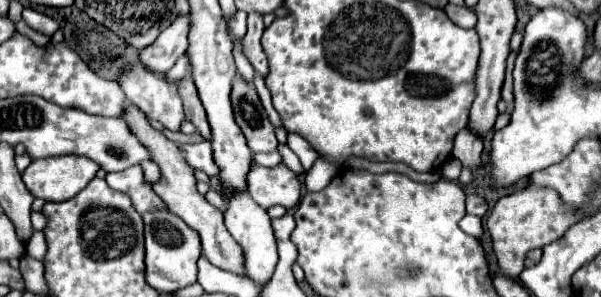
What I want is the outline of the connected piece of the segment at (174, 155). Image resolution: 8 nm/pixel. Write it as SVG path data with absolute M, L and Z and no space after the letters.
M128 106L124 112L124 118L128 122L128 126L134 130L134 134L140 138L140 142L144 142L148 146L148 150L152 150L152 160L158 162L160 170L162 170L162 178L160 182L156 182L154 192L168 204L168 208L172 210L172 214L176 214L178 218L182 218L192 230L198 232L200 242L202 242L202 254L216 264L222 270L234 272L238 276L246 276L246 268L244 268L244 250L242 246L230 236L230 232L224 226L224 216L218 208L214 208L198 190L196 190L196 178L194 178L194 170L192 166L188 166L182 150L178 148L178 144L170 142L162 132L154 130L146 116L136 108L136 106Z

